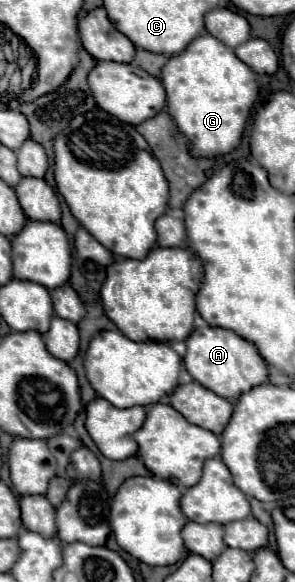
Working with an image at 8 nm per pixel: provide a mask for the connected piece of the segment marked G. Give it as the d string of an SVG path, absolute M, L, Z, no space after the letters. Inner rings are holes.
M205 33L189 43L183 53L173 55L167 61L161 81L165 87L169 113L177 121L179 131L189 139L193 155L215 157L239 147L259 89L253 69L247 67L231 47Z

